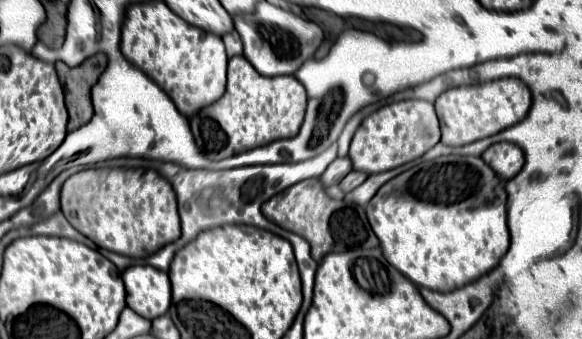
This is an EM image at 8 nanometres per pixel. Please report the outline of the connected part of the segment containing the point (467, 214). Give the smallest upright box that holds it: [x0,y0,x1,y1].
[366,155,510,293]

